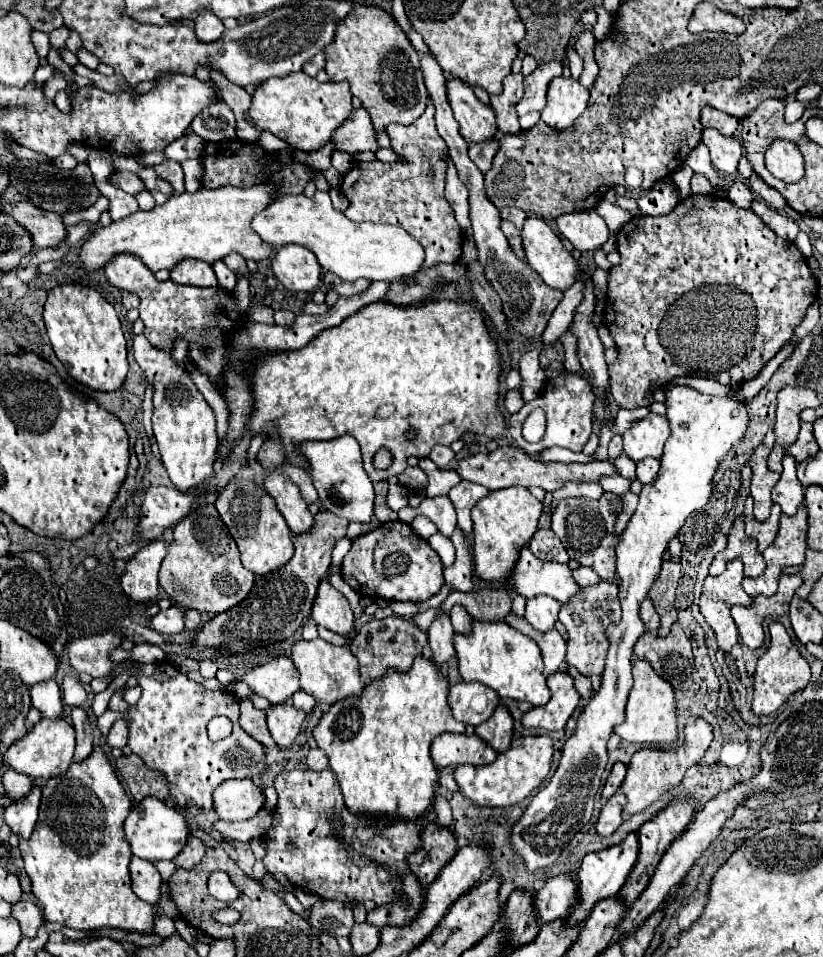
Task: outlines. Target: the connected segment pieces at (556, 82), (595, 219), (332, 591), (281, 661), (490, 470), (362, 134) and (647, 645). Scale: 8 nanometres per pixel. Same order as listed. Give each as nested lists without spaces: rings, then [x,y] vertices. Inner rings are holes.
[[[554,78],[548,86],[548,102],[542,110],[542,122],[554,130],[564,130],[586,110],[590,90],[574,78]]]
[[[596,210],[562,214],[556,218],[556,226],[580,252],[596,250],[610,238],[610,230]]]
[[[322,580],[318,586],[318,594],[312,606],[312,618],[316,624],[344,638],[350,638],[350,634],[354,632],[354,614],[350,610],[350,604],[344,594],[328,584],[328,580]]]
[[[286,656],[274,658],[272,662],[250,670],[244,674],[244,682],[272,704],[284,704],[300,688],[296,666]]]
[[[500,446],[494,452],[478,452],[478,454],[470,456],[470,458],[464,458],[458,464],[456,472],[464,480],[482,484],[488,490],[500,490],[500,488],[510,488],[510,486],[526,486],[526,488],[540,486],[546,492],[554,492],[554,490],[562,488],[568,482],[580,482],[580,480],[600,482],[600,478],[604,478],[604,476],[618,474],[612,460],[602,460],[602,462],[594,460],[594,462],[588,462],[588,464],[578,464],[578,462],[572,462],[572,464],[564,464],[564,462],[542,464],[540,460],[534,460],[532,456],[528,456],[524,450],[520,450],[516,446]]]
[[[364,108],[354,112],[354,116],[350,120],[346,120],[334,132],[332,140],[336,142],[336,150],[344,150],[348,154],[356,154],[356,152],[364,152],[364,150],[376,152],[380,148],[372,120]]]
[[[680,624],[672,626],[666,638],[646,632],[634,646],[634,654],[640,660],[648,660],[658,676],[680,688],[694,672],[694,656],[690,648],[690,638],[684,634]]]

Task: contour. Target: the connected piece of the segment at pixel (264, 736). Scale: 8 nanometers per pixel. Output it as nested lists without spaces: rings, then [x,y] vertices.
[[[240,700],[240,720],[238,724],[246,734],[250,734],[254,740],[258,740],[264,748],[276,748],[276,742],[272,740],[268,728],[266,728],[266,712],[254,708],[250,700]]]

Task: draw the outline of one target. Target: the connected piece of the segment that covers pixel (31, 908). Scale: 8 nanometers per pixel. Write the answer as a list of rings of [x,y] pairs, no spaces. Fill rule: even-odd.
[[[22,900],[22,902],[16,902],[16,904],[12,906],[12,916],[20,922],[22,934],[28,936],[28,938],[34,938],[36,932],[38,932],[38,928],[40,928],[42,922],[44,922],[40,908],[38,908],[34,902],[30,902],[30,900],[26,900],[26,902],[24,902],[24,900]]]

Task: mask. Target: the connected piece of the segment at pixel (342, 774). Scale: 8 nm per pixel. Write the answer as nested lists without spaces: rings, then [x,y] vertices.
[[[416,658],[416,662],[412,664],[412,668],[404,674],[398,674],[398,672],[388,672],[382,680],[376,680],[372,682],[370,686],[364,688],[362,696],[360,698],[346,698],[346,700],[340,700],[336,704],[330,706],[330,710],[320,718],[318,726],[314,728],[314,740],[318,744],[318,748],[322,748],[330,760],[330,770],[336,774],[338,778],[338,784],[340,784],[340,790],[342,790],[342,796],[344,796],[344,802],[346,802],[346,808],[352,812],[352,814],[376,814],[376,816],[400,816],[400,818],[394,818],[394,820],[418,820],[418,818],[426,818],[430,812],[432,812],[432,804],[436,802],[434,794],[436,794],[436,784],[438,784],[438,768],[430,756],[430,744],[432,744],[432,738],[444,734],[444,732],[464,732],[464,724],[458,722],[454,716],[452,716],[452,710],[448,706],[448,680],[446,676],[442,676],[442,672],[426,658]]]

